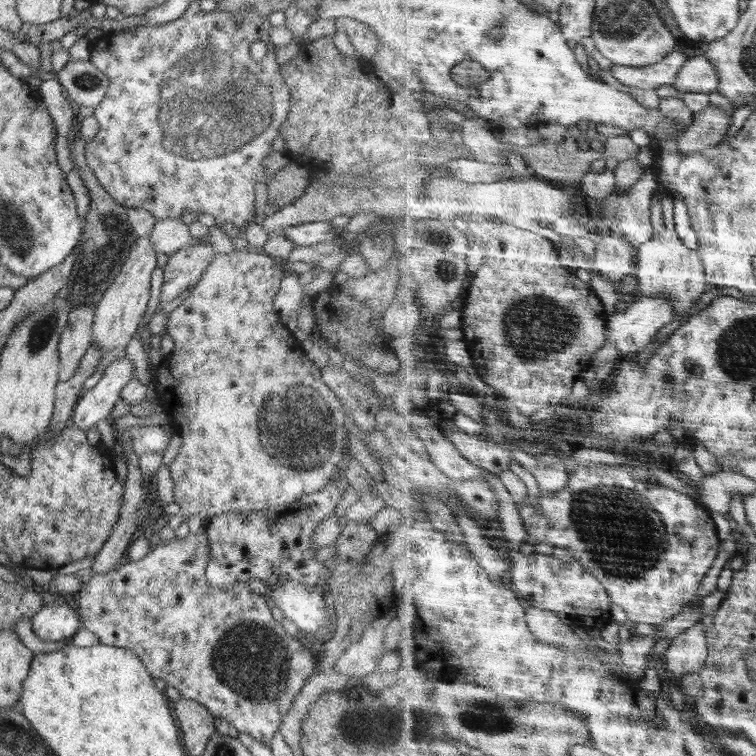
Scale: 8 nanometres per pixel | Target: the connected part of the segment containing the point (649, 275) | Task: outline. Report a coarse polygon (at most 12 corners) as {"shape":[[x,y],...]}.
{"shape":[[666,231],[639,249],[640,296],[686,318],[711,288],[698,250]]}

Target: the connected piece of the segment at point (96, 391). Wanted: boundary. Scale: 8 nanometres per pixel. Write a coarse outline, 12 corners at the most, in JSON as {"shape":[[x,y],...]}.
{"shape":[[113,361],[76,400],[72,422],[84,432],[104,420],[134,379],[134,364]]}

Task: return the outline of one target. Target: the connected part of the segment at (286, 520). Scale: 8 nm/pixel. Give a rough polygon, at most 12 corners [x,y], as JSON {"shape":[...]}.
{"shape":[[342,473],[289,505],[211,517],[216,588],[258,578],[314,589],[312,535]]}

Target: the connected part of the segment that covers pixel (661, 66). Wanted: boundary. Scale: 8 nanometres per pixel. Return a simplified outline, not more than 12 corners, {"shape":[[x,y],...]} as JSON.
{"shape":[[676,50],[647,67],[615,64],[625,85],[644,90],[675,85],[690,59]]}

